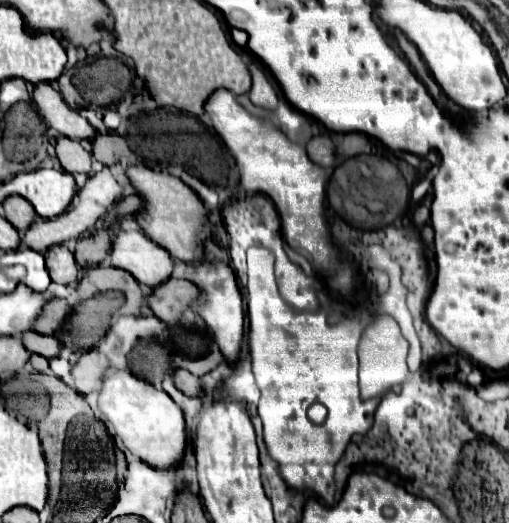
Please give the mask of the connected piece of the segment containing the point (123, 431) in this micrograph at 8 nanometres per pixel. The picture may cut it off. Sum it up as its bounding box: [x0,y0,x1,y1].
[98,368,186,466]

